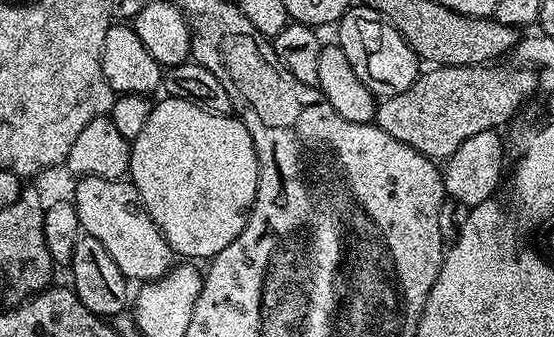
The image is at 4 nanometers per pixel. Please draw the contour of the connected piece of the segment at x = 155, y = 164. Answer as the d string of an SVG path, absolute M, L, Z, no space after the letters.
M164 96L162 100L159 102L156 100L152 104L149 119L145 119L145 128L142 129L141 135L137 135L131 141L129 180L139 192L139 198L145 207L145 211L169 243L172 254L179 256L180 253L183 256L180 258L183 259L199 259L195 257L210 259L221 251L225 251L225 247L229 247L229 243L233 243L233 239L237 239L237 235L241 235L241 231L247 226L247 217L255 202L257 183L259 182L259 160L257 159L257 151L253 147L253 135L249 135L245 123L240 121L238 116L226 113L210 113L209 110L201 108L197 103L189 103L185 99L177 99L176 97Z

